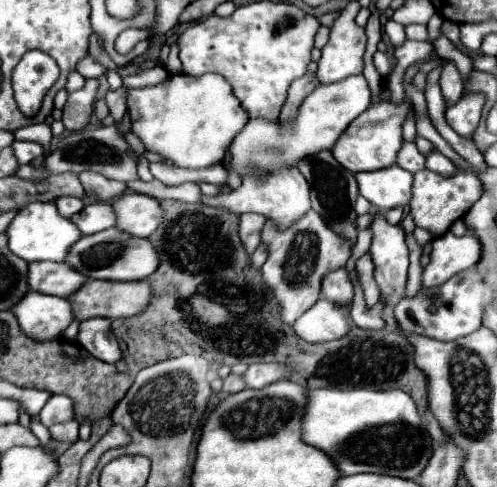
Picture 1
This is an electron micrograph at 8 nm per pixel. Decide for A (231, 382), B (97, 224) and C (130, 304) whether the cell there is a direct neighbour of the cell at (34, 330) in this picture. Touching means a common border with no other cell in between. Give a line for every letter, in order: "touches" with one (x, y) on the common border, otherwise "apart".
A: apart
B: apart
C: touches (70, 307)

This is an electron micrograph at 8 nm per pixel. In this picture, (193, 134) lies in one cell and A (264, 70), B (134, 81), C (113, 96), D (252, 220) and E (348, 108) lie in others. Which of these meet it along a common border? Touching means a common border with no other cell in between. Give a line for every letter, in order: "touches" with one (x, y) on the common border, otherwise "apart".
A: touches (227, 83)
B: touches (150, 85)
C: touches (126, 100)
D: apart
E: touches (237, 134)

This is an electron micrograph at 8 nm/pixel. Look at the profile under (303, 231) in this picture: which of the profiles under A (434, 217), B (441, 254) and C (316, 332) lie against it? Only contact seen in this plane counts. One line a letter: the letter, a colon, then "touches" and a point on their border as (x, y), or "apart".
A: apart
B: apart
C: touches (306, 311)

